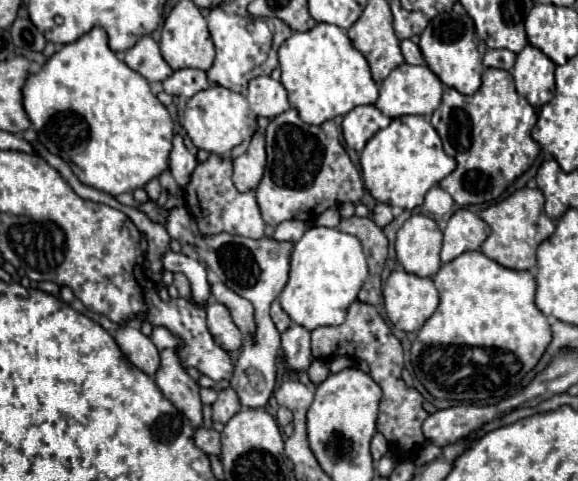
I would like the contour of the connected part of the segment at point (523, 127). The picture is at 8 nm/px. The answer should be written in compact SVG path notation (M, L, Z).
M486 68L482 72L482 86L476 94L466 96L460 94L454 88L444 88L442 94L442 104L436 108L432 114L432 126L436 128L438 136L442 138L444 152L456 160L456 170L446 176L440 186L454 198L456 204L460 206L470 206L470 204L488 204L496 200L508 186L508 182L516 180L526 168L532 166L536 160L540 146L538 142L532 140L530 130L536 124L536 112L534 108L522 100L514 88L514 78L510 72L500 70L500 68Z

